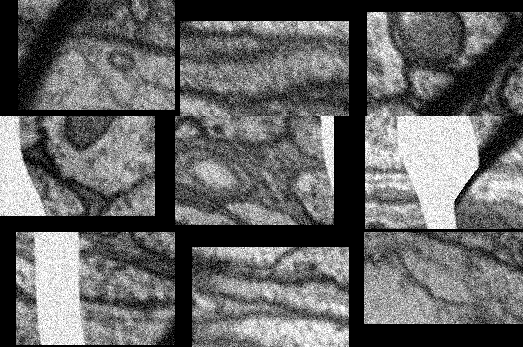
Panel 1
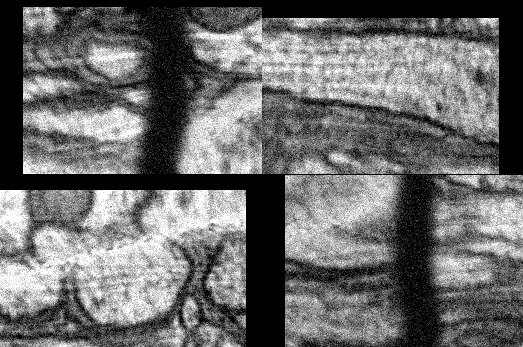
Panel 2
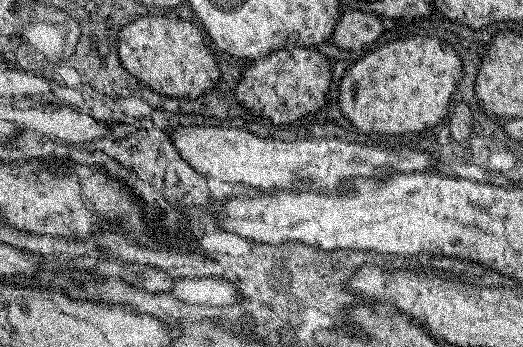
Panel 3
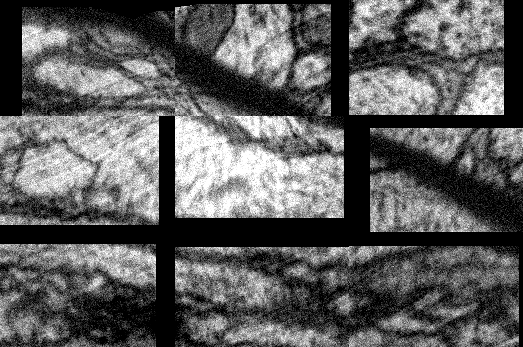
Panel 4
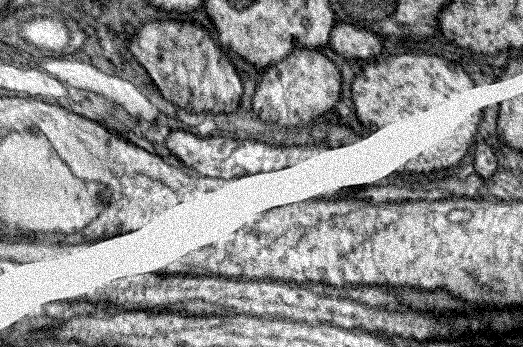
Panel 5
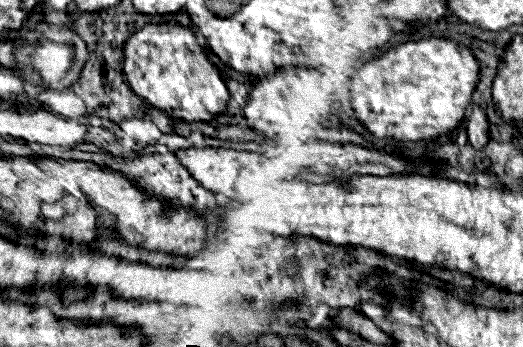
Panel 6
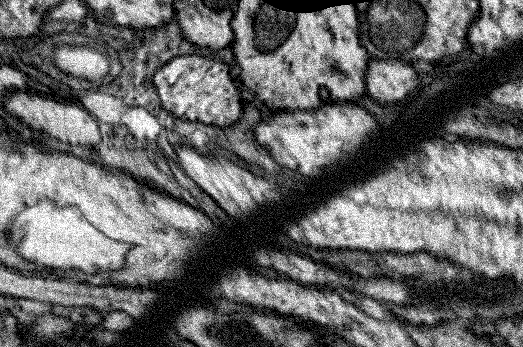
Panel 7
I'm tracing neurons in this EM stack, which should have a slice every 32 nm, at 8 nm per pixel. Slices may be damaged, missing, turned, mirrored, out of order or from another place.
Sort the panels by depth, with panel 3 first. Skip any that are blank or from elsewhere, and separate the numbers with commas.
3, 6, 2, 4, 7, 5, 1

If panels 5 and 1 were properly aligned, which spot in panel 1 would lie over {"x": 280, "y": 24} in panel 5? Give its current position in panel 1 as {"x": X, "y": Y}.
{"x": 126, "y": 154}

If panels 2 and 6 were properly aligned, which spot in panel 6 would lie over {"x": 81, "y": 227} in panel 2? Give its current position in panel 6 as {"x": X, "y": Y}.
{"x": 385, "y": 15}

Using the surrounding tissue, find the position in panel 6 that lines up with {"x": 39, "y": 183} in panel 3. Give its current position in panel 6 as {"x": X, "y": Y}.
{"x": 37, "y": 180}

